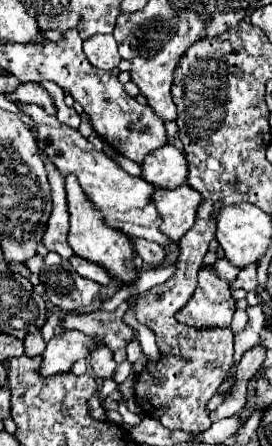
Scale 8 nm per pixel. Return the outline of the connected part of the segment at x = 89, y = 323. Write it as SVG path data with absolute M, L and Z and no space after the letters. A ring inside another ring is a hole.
M125 301L113 313L95 311L85 315L67 315L65 327L83 331L85 335L91 335L103 341L111 351L117 351L137 339L137 333L123 321L123 315L127 313L127 309L129 309L129 303Z

